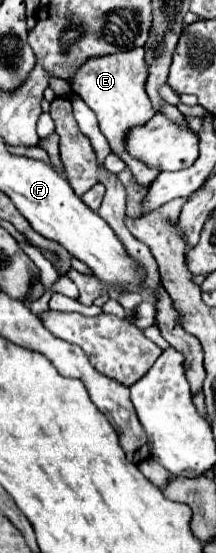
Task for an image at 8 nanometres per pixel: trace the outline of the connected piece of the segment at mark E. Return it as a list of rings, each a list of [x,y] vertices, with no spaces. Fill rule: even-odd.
[[[140,46],[140,48],[120,52],[114,56],[92,58],[80,66],[74,80],[70,80],[70,86],[96,112],[98,122],[100,122],[100,130],[108,138],[112,152],[126,162],[126,166],[134,174],[134,180],[140,186],[150,188],[150,184],[158,178],[160,172],[156,168],[142,164],[140,160],[134,160],[134,156],[130,156],[126,152],[126,132],[130,132],[130,128],[134,128],[134,126],[146,124],[146,120],[150,120],[156,114],[156,110],[152,108],[150,98],[146,96],[146,90],[144,90],[144,84],[148,78],[144,54],[146,54],[146,48]]]

